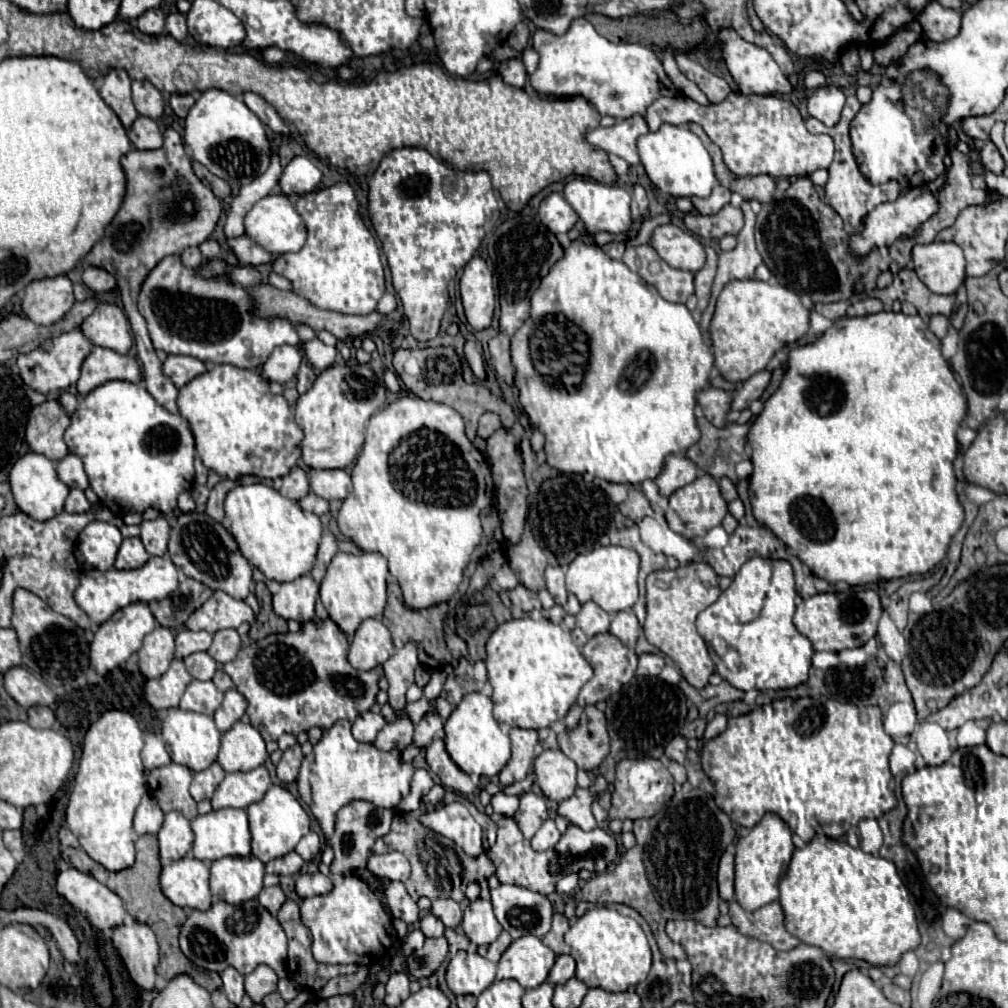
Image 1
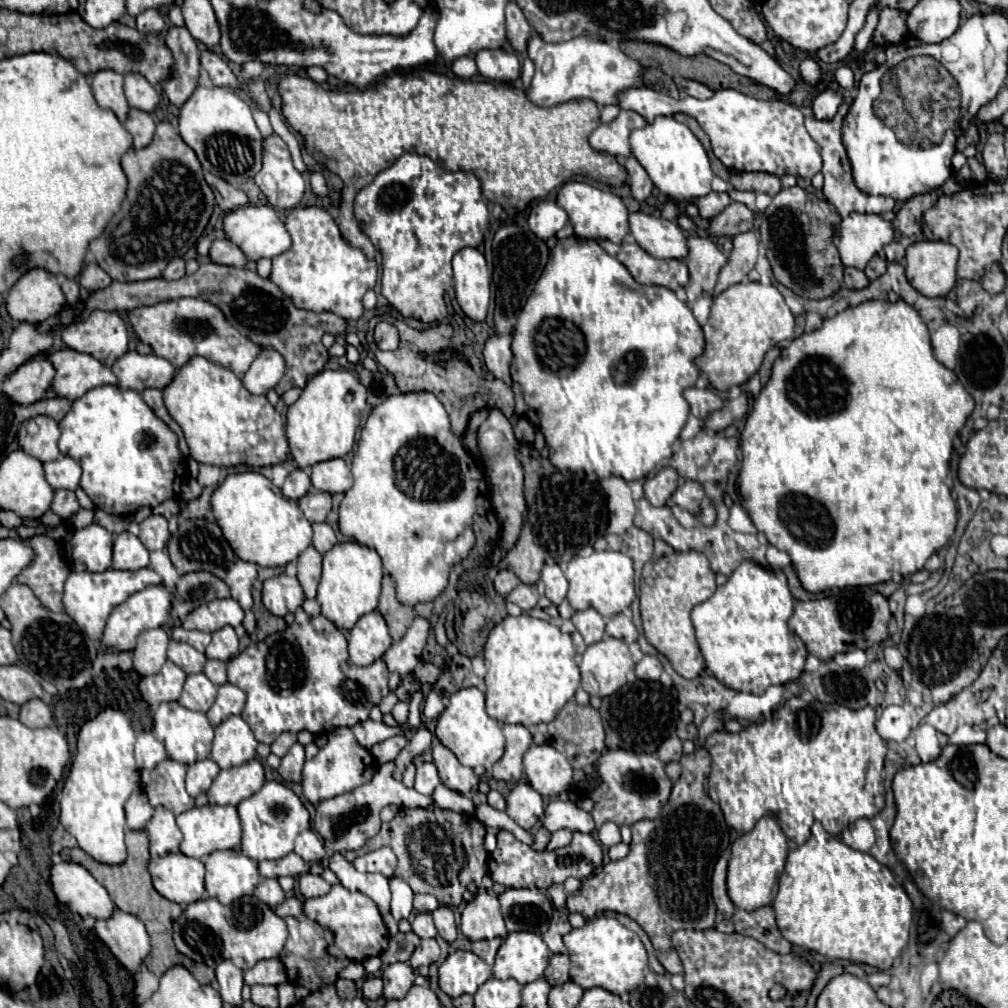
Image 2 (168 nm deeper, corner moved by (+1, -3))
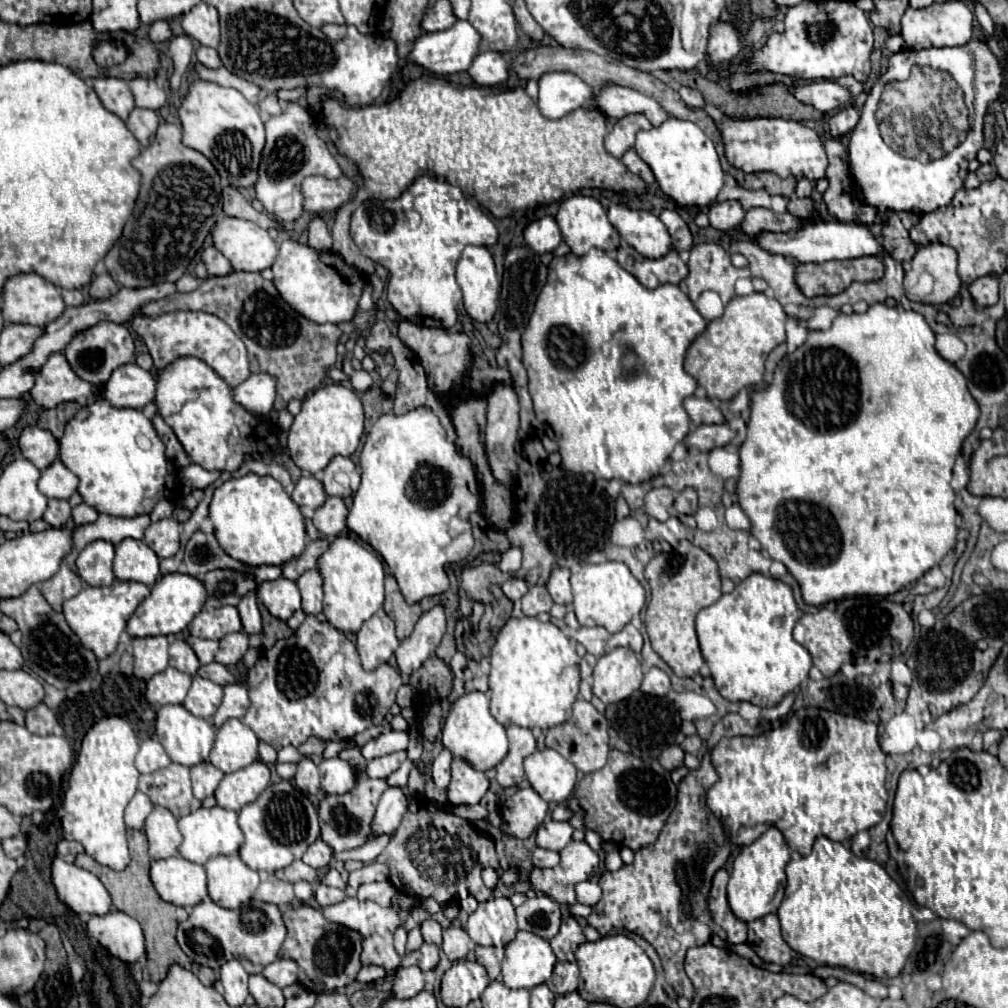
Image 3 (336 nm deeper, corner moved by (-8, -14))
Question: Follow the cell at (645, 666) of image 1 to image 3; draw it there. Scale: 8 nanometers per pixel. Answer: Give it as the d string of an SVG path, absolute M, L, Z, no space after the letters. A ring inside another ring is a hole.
M649 668L645 672L641 692L651 694L651 696L665 696L669 690L671 690L671 682L669 682L669 676L663 670Z

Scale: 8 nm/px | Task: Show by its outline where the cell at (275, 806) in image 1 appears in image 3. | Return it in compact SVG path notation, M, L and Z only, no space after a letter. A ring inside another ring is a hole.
M287 780L269 784L269 788L265 788L265 792L261 792L253 804L241 808L237 816L239 828L245 836L245 842L239 848L239 856L251 870L257 872L275 872L289 866L293 860L299 860L319 838L319 818L315 806L299 788Z

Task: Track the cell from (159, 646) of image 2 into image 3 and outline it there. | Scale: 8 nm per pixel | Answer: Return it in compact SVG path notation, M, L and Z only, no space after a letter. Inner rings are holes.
M147 636L133 638L133 674L137 678L149 680L153 674L163 672L169 662L169 640L167 636Z

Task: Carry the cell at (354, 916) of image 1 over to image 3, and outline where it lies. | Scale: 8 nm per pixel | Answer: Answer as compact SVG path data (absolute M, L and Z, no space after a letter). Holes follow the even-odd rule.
M345 898L339 904L325 906L323 914L327 920L343 924L351 930L357 930L363 936L363 954L361 954L363 964L377 964L377 966L383 966L387 972L397 970L397 966L401 964L401 956L393 948L393 934L401 926L401 918L393 908L383 908L369 900L361 902L357 898Z

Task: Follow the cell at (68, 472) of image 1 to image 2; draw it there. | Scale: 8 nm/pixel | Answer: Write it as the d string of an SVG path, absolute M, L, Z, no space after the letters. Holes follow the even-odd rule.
M60 455L56 461L44 463L44 473L46 473L46 481L54 489L76 491L80 487L82 469L74 459L70 459L66 455Z

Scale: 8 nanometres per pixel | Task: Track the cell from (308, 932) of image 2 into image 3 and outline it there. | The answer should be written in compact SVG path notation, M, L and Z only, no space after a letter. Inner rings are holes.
M307 904L287 908L283 912L283 922L287 926L287 938L281 944L279 954L299 964L299 984L305 990L311 990L315 994L335 992L355 982L355 976L361 970L363 936L359 932L325 920L321 910L311 908Z

